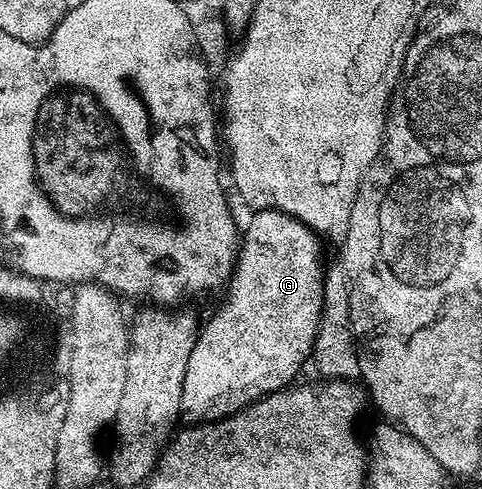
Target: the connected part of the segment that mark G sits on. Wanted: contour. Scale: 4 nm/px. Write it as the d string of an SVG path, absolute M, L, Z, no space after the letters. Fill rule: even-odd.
M258 209L252 216L239 241L237 263L223 293L225 302L214 311L206 325L204 322L200 326L195 347L191 347L191 359L187 359L179 414L186 426L221 421L245 409L251 402L286 388L298 380L301 364L310 360L313 351L325 302L327 269L324 264L321 266L322 238L299 219L278 209Z

